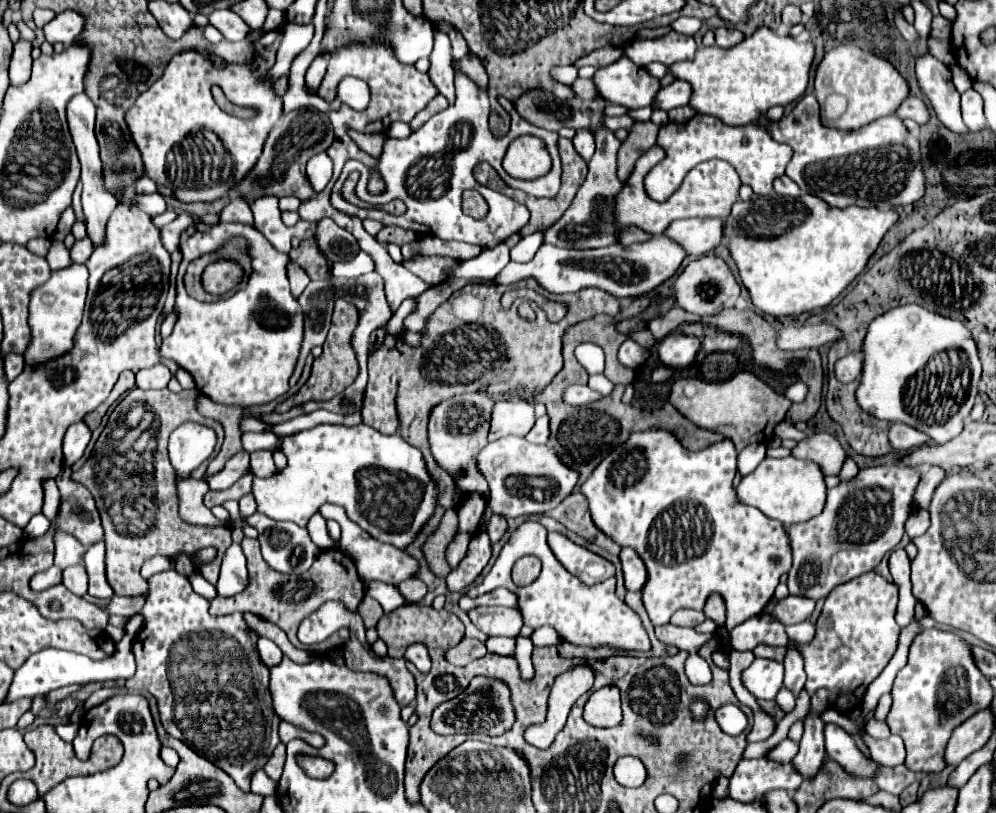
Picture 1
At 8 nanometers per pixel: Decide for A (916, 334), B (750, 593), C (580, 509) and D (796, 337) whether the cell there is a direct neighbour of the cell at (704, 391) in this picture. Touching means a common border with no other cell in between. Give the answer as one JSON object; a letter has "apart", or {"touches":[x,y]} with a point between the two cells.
{"A":"apart","B":{"touches":[733,444]},"C":"apart","D":"apart"}

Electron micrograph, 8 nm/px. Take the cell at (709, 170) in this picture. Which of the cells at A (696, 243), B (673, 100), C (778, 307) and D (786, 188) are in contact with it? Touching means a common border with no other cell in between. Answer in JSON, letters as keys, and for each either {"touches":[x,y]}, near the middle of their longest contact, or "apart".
{"A":{"touches":[690,218]},"B":"apart","C":{"touches":[731,210]},"D":"apart"}

